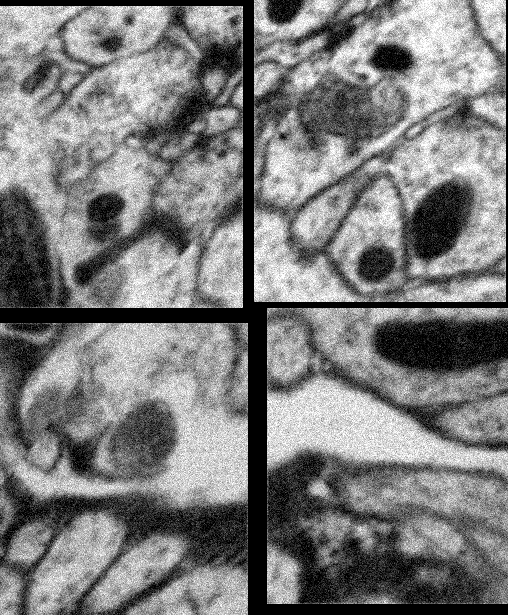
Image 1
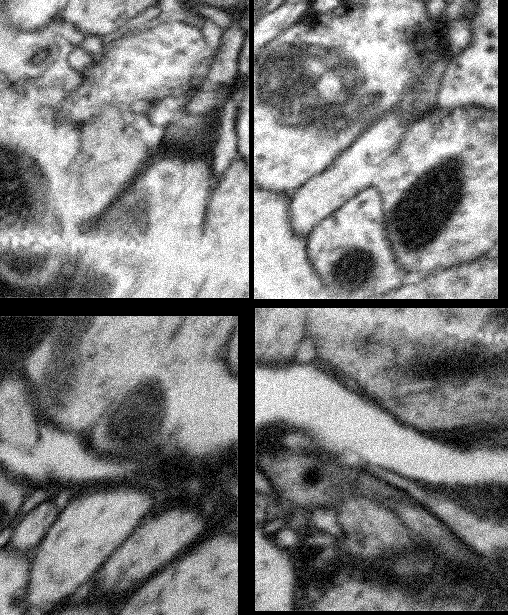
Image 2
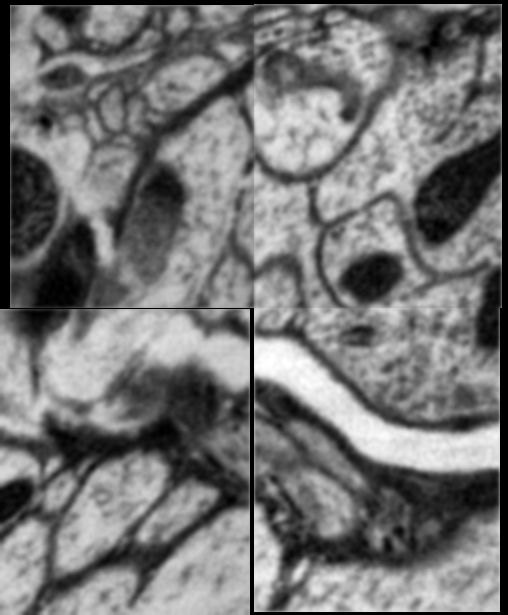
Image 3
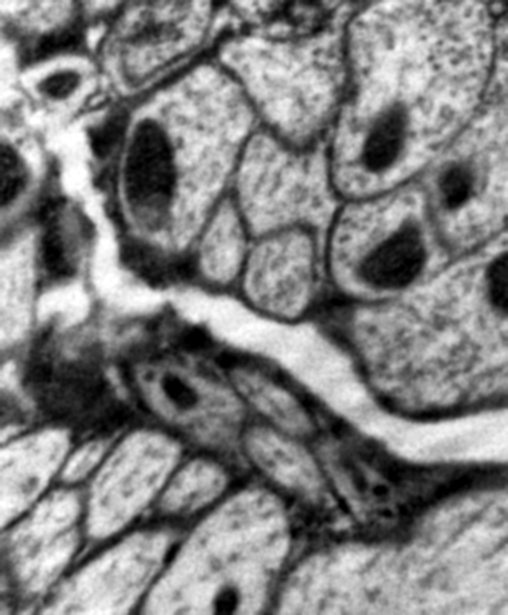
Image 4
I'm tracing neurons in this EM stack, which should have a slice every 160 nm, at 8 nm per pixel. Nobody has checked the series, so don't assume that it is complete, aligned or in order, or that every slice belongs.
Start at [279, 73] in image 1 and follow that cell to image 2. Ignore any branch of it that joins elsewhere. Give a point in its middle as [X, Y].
[272, 25]

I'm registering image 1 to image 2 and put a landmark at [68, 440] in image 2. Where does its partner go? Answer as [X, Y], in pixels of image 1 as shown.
[80, 435]

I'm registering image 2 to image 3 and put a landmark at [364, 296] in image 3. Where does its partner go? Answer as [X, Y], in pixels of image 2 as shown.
[353, 285]

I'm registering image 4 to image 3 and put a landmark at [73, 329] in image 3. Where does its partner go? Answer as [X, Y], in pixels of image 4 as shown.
[77, 328]

